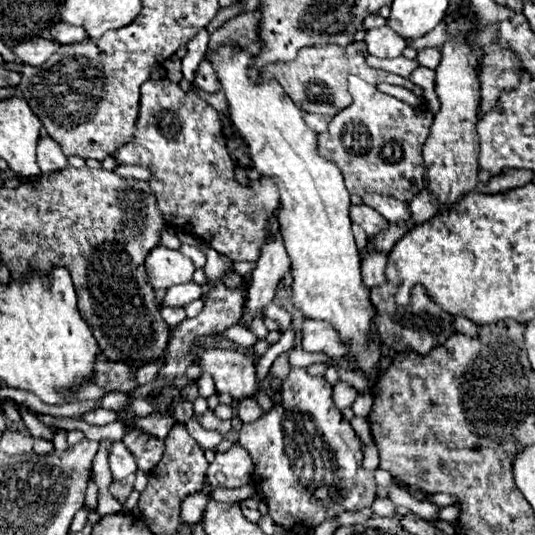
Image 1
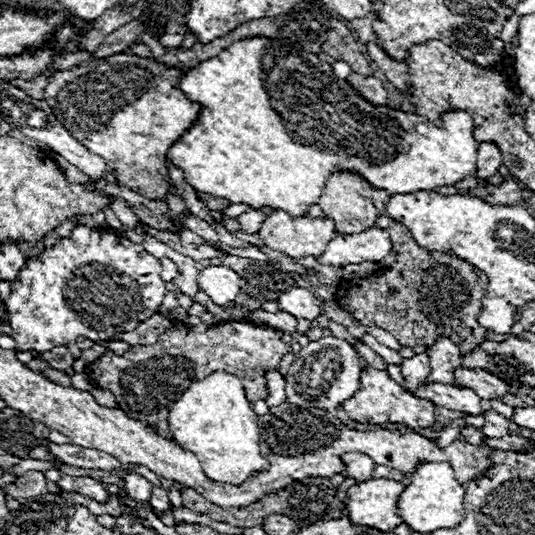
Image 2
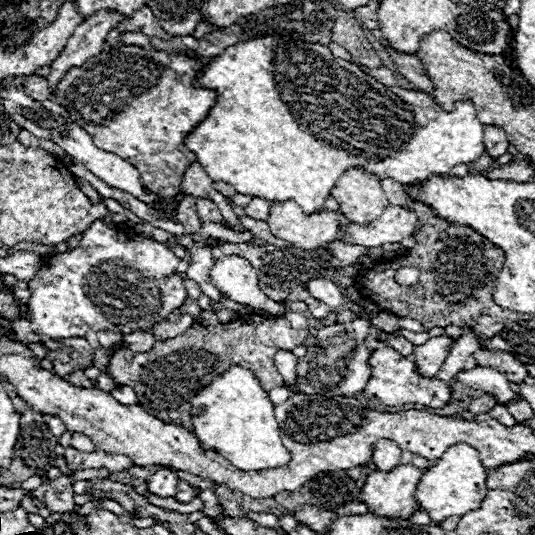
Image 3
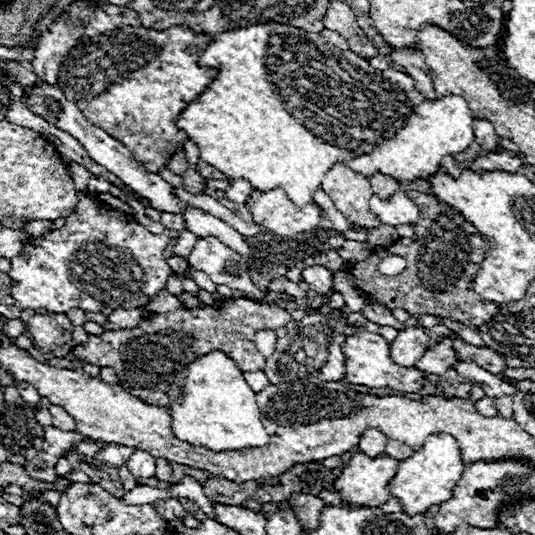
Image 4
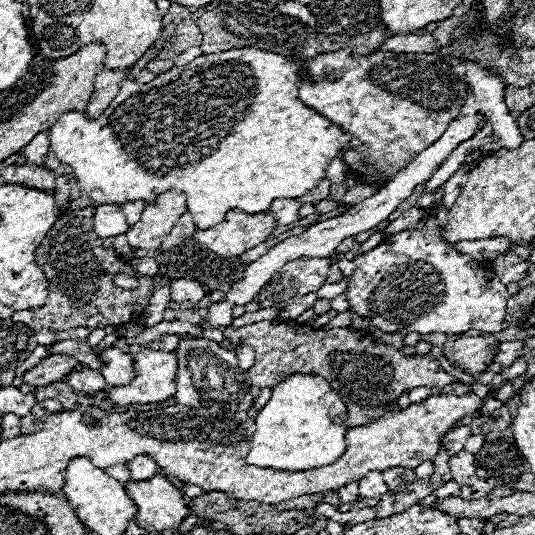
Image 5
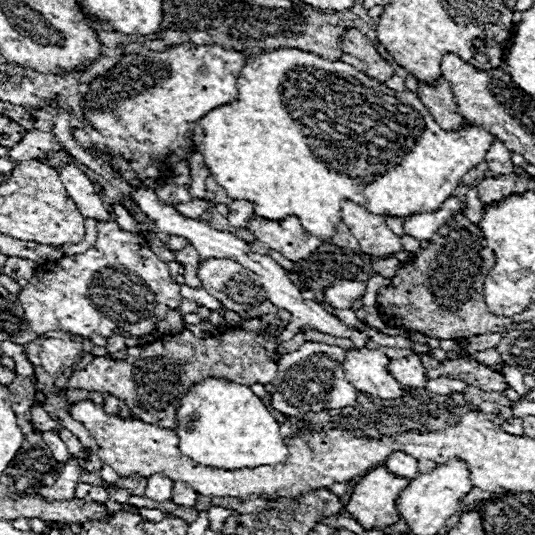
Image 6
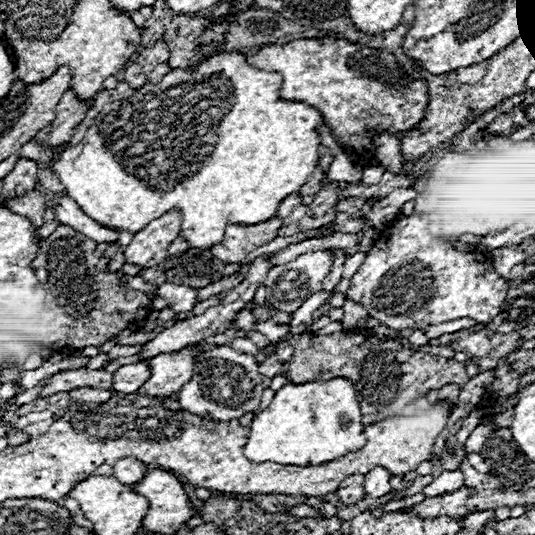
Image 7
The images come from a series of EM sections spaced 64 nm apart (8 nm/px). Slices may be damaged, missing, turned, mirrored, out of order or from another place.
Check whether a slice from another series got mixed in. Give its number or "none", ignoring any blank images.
1

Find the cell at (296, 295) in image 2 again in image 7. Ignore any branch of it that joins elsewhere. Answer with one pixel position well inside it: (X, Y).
(180, 298)

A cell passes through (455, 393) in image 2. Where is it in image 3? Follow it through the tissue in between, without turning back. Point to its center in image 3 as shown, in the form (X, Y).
(483, 379)

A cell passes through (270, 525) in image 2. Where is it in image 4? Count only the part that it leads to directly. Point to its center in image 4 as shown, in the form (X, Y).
(307, 509)

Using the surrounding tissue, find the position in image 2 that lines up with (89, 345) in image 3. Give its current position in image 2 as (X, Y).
(67, 352)

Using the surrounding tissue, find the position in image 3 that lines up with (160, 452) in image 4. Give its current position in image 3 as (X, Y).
(179, 472)

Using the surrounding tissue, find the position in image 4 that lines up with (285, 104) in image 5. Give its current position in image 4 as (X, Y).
(238, 82)

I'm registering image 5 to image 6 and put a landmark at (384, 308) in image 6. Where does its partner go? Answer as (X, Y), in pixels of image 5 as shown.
(143, 307)

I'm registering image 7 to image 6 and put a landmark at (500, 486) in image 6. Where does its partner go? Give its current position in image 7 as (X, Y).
(35, 493)

